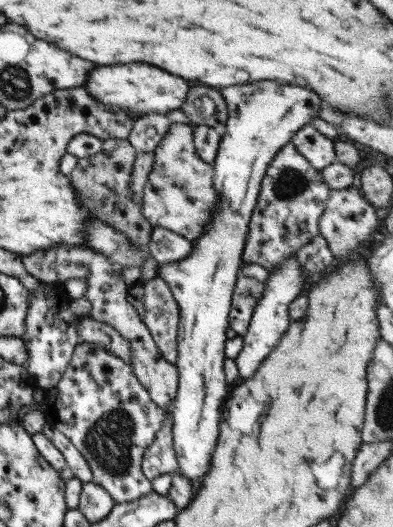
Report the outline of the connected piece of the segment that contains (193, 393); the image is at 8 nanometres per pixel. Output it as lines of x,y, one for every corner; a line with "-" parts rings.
275,81
232,85
218,89
218,93
226,103
228,116
221,130
215,160
212,162
212,187
216,191
217,200
208,222
206,221
206,228
193,241
190,254
179,261
158,264
155,269
155,277
161,278
167,284
175,304
178,305
177,355
174,363
178,371
178,386
174,400
170,403
172,447
178,463
177,471
189,481
198,483
197,485
207,473
211,452
218,436
223,400
227,397
227,383
222,366
225,359
224,343
227,340
225,329
229,324
234,285
243,264
242,251
248,223
256,204
262,177
275,155
290,141
295,131
310,119
314,119
318,109
327,106
313,91
307,91
305,87

